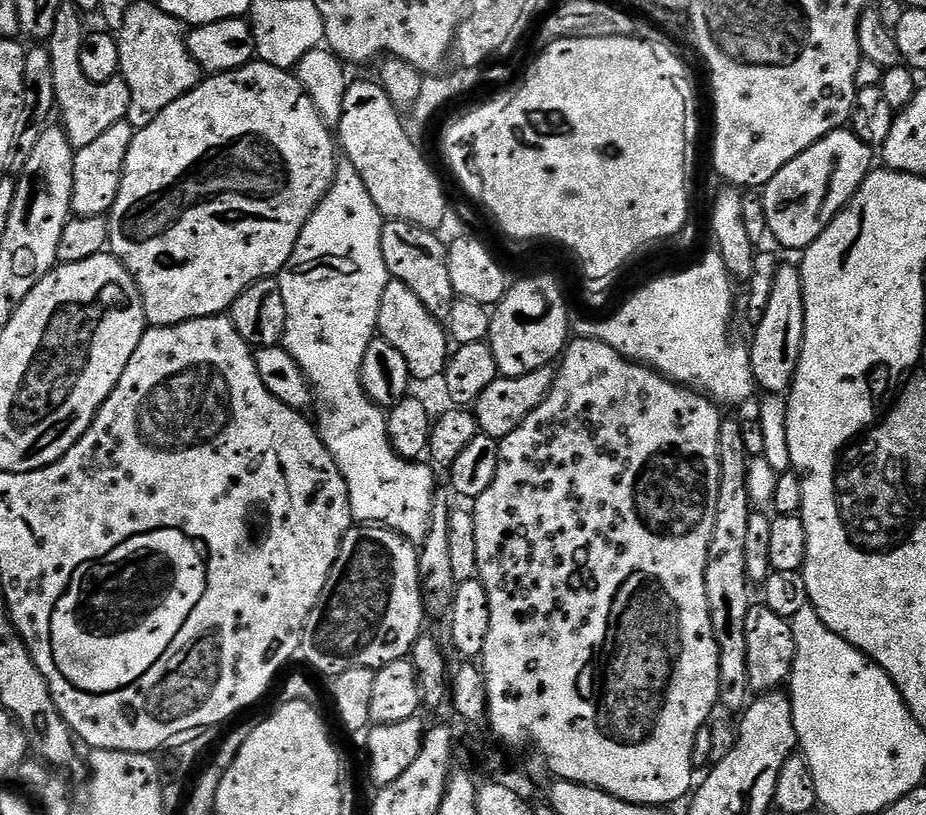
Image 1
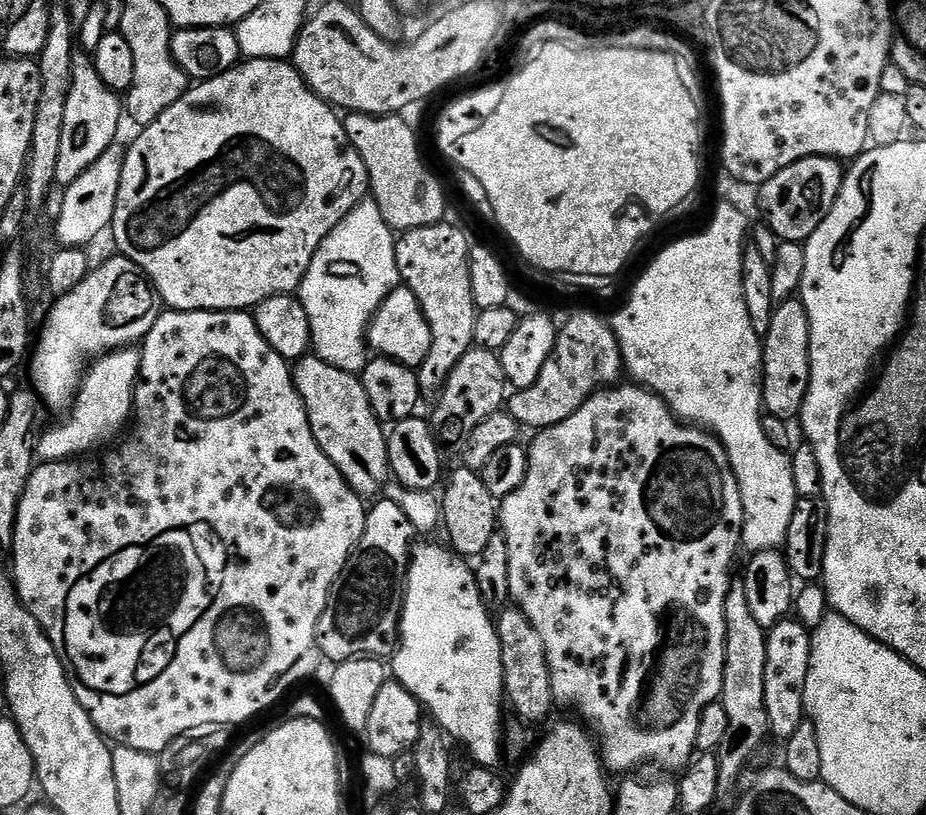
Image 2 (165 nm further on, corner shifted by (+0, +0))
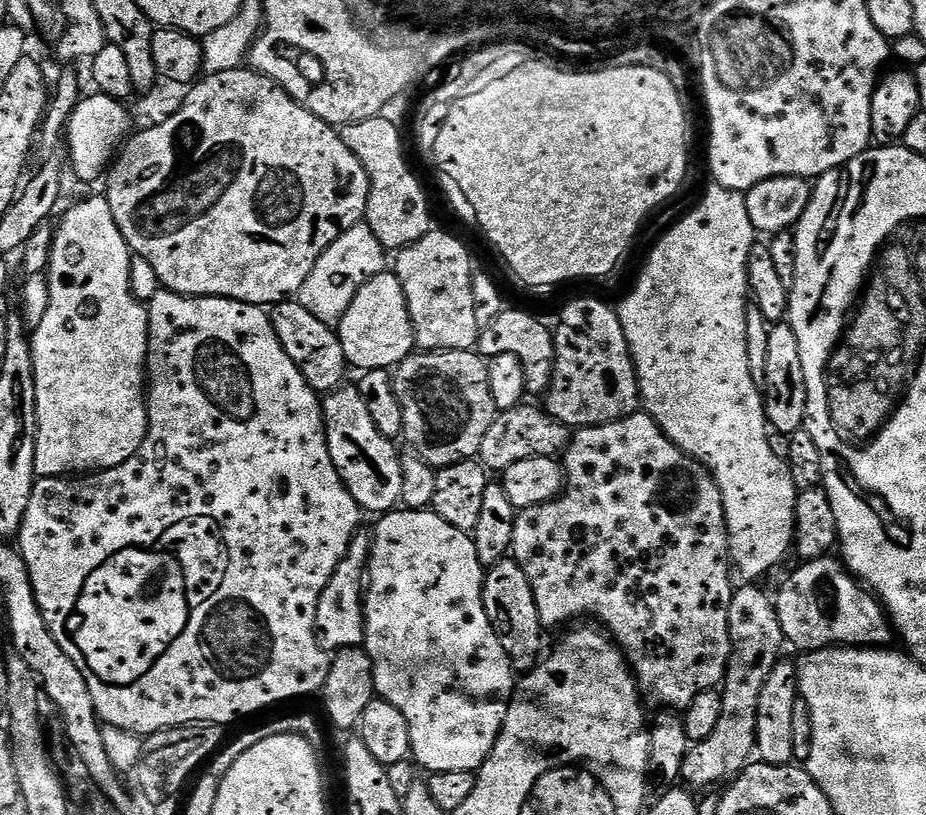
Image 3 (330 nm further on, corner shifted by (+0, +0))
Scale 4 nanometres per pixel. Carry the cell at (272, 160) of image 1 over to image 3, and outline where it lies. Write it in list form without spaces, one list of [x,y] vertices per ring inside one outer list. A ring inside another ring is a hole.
[[[241,66],[224,73],[214,73],[193,83],[183,108],[173,116],[148,127],[152,128],[138,133],[136,137],[133,135],[115,157],[106,176],[106,199],[114,214],[114,222],[118,222],[122,238],[126,238],[129,250],[136,256],[146,258],[146,262],[154,266],[157,281],[167,291],[177,292],[180,296],[221,296],[261,306],[281,304],[283,300],[299,293],[306,278],[310,278],[310,270],[314,270],[318,258],[322,258],[328,245],[365,219],[372,184],[360,159],[346,146],[343,135],[300,105],[281,85],[251,67]]]

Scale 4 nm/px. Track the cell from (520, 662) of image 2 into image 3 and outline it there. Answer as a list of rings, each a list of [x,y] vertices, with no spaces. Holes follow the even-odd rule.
[[[515,558],[499,560],[485,571],[484,605],[486,614],[502,642],[502,650],[506,650],[512,660],[513,669],[520,674],[531,672],[541,659],[540,647],[544,644],[546,629],[540,623],[530,578],[526,578],[522,566]]]

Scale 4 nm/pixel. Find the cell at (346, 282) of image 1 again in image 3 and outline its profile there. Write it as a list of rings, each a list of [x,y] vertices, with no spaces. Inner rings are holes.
[[[366,222],[356,224],[341,234],[333,244],[329,244],[322,258],[318,258],[314,270],[310,270],[310,278],[306,278],[306,282],[300,287],[300,304],[306,306],[306,310],[310,310],[314,318],[333,326],[339,325],[358,290],[370,278],[385,271],[384,256],[386,249],[378,242],[370,226]]]

